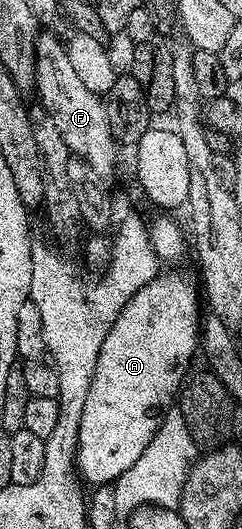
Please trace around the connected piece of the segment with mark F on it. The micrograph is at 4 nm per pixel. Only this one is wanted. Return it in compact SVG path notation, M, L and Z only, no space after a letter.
M43 33L36 41L35 87L37 92L39 91L40 101L43 102L40 103L42 110L46 111L47 116L53 121L57 133L61 133L65 145L69 145L71 152L78 158L84 159L102 179L110 180L112 178L111 174L115 171L117 144L109 125L106 102L93 89L89 89L89 85L85 81L81 81L77 69L73 69L73 61L62 38L59 40L55 35Z

